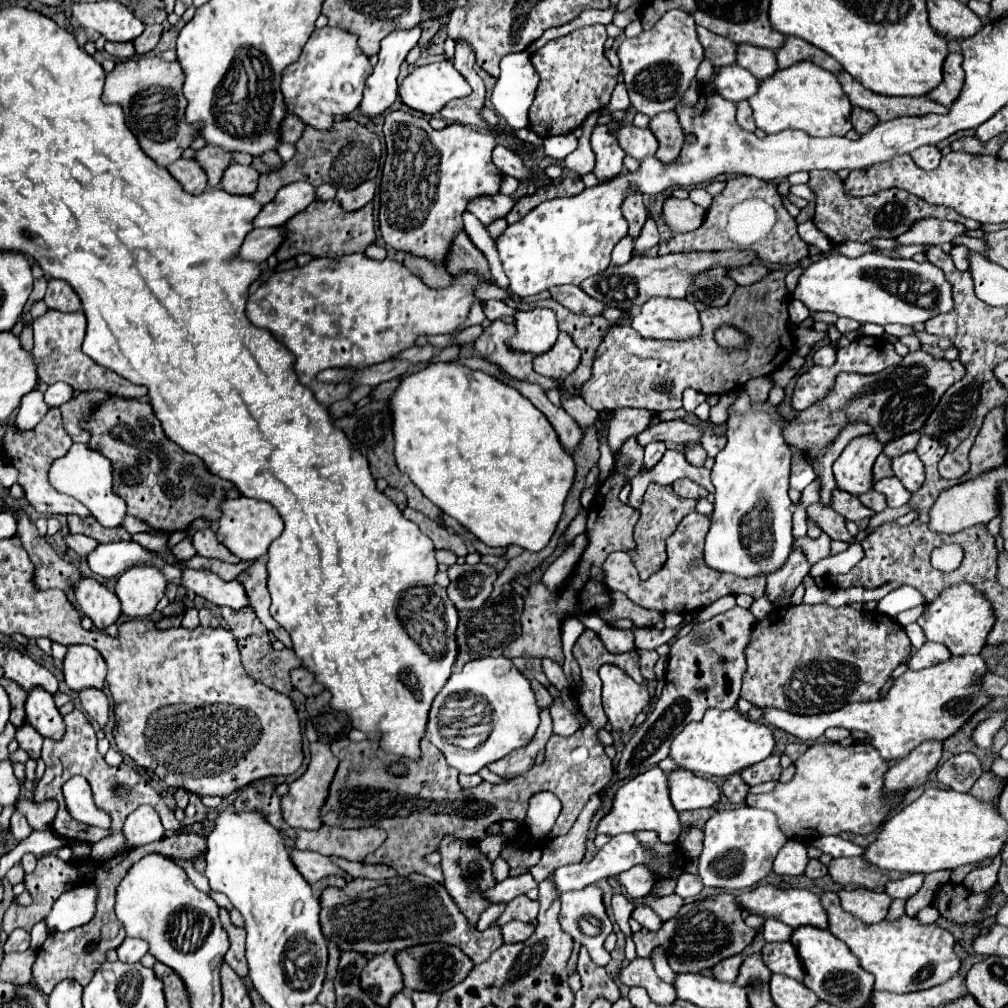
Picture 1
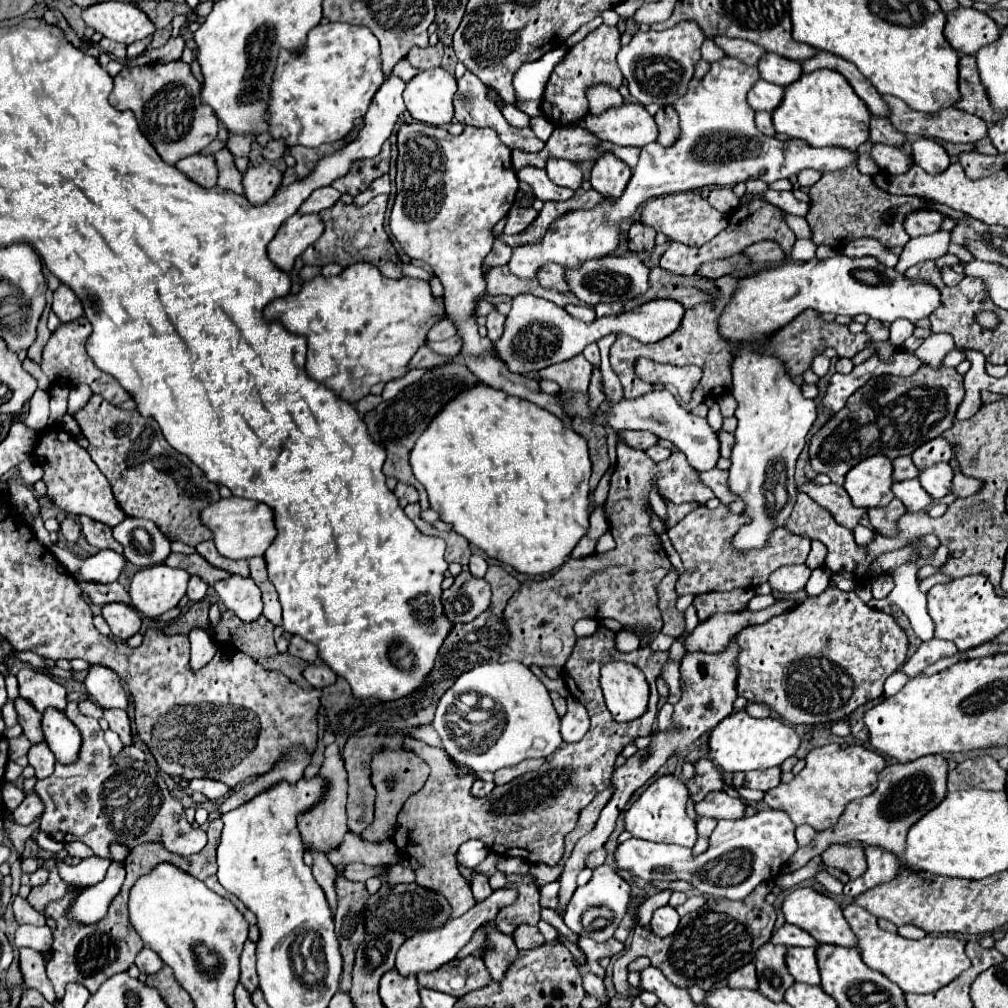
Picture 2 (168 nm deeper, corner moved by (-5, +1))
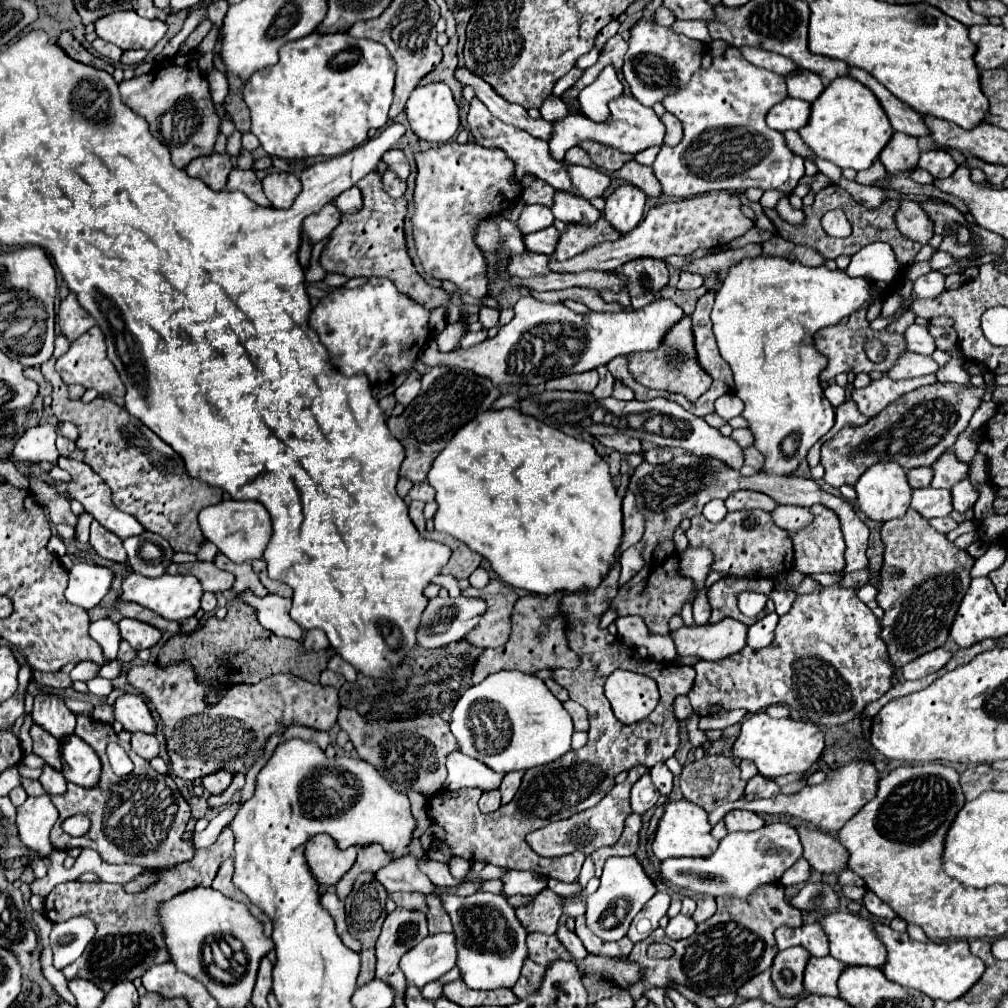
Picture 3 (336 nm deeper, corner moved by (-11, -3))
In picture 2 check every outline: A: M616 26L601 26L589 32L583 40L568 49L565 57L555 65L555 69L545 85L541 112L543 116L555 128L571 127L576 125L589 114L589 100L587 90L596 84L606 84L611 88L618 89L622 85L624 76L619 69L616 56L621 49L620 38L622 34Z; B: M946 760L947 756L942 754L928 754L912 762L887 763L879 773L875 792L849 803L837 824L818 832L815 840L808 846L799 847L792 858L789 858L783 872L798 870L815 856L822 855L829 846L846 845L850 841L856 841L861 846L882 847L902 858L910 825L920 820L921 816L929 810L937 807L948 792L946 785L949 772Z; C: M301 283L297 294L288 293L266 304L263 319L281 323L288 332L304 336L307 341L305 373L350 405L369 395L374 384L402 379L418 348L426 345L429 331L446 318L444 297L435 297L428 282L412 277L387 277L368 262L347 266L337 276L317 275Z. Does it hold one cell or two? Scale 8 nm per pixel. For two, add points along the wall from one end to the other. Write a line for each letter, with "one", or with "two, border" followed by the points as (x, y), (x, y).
A: one
B: one
C: one

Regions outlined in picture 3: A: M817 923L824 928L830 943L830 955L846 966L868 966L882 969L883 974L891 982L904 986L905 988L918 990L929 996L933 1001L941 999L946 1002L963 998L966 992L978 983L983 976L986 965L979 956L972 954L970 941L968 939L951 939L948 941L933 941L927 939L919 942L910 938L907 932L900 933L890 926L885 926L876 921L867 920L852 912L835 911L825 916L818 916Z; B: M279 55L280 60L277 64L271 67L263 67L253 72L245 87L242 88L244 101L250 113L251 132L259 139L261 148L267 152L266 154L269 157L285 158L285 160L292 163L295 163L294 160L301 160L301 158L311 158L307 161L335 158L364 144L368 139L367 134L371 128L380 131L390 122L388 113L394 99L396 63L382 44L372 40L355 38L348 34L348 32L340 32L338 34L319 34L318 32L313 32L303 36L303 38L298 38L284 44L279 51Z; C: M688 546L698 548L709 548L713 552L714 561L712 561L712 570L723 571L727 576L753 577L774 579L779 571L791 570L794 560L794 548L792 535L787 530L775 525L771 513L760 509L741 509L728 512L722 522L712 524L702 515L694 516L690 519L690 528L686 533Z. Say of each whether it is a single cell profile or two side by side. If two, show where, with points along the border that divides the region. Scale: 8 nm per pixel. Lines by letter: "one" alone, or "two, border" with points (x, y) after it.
A: two, border (874, 921), (875, 933), (886, 949), (886, 961), (882, 969)
B: one
C: one

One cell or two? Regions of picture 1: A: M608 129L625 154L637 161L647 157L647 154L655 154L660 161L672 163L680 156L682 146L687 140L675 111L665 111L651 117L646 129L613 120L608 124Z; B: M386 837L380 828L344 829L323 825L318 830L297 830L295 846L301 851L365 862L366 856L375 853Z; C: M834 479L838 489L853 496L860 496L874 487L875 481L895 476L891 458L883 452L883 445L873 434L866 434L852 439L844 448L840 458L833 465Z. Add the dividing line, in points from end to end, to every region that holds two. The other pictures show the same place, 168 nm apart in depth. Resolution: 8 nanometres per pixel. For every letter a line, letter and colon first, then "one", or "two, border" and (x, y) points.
A: two, border (649, 127), (658, 144), (655, 153)
B: one
C: two, border (882, 451), (872, 465), (872, 477), (875, 480)

